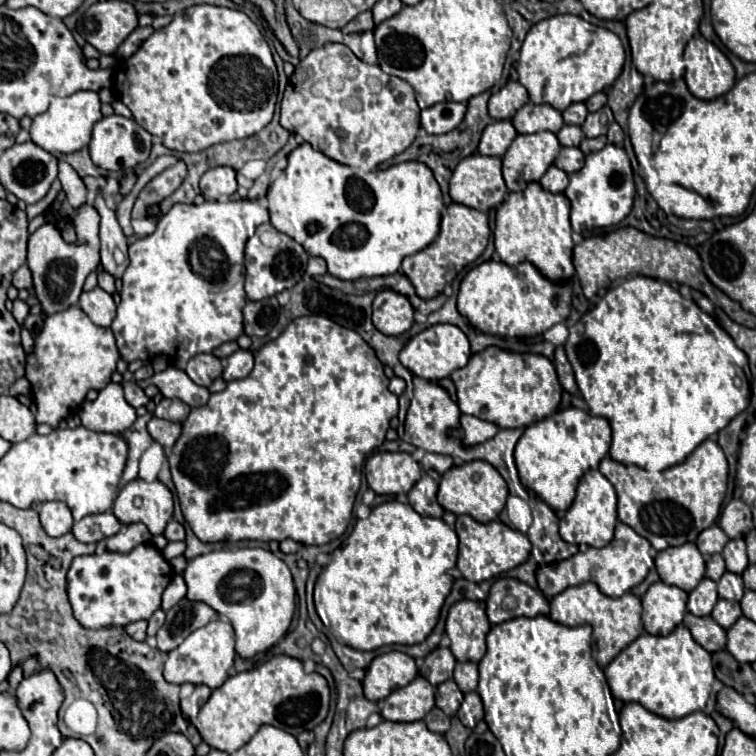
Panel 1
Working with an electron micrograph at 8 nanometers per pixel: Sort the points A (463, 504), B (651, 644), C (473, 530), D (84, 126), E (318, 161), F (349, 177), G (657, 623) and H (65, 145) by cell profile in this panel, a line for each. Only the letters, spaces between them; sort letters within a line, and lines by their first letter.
A
B
C
D H
E F
G

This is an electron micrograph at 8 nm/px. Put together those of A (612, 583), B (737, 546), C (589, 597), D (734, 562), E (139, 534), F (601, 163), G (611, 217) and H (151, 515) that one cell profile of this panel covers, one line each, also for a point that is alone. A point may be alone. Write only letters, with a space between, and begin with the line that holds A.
A
B D
C
E
F G
H

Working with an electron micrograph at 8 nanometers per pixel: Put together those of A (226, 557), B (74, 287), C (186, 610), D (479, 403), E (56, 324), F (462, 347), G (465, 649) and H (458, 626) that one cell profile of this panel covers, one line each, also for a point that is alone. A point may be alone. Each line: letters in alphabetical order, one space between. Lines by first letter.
A
B
C
D
E
F
G H

